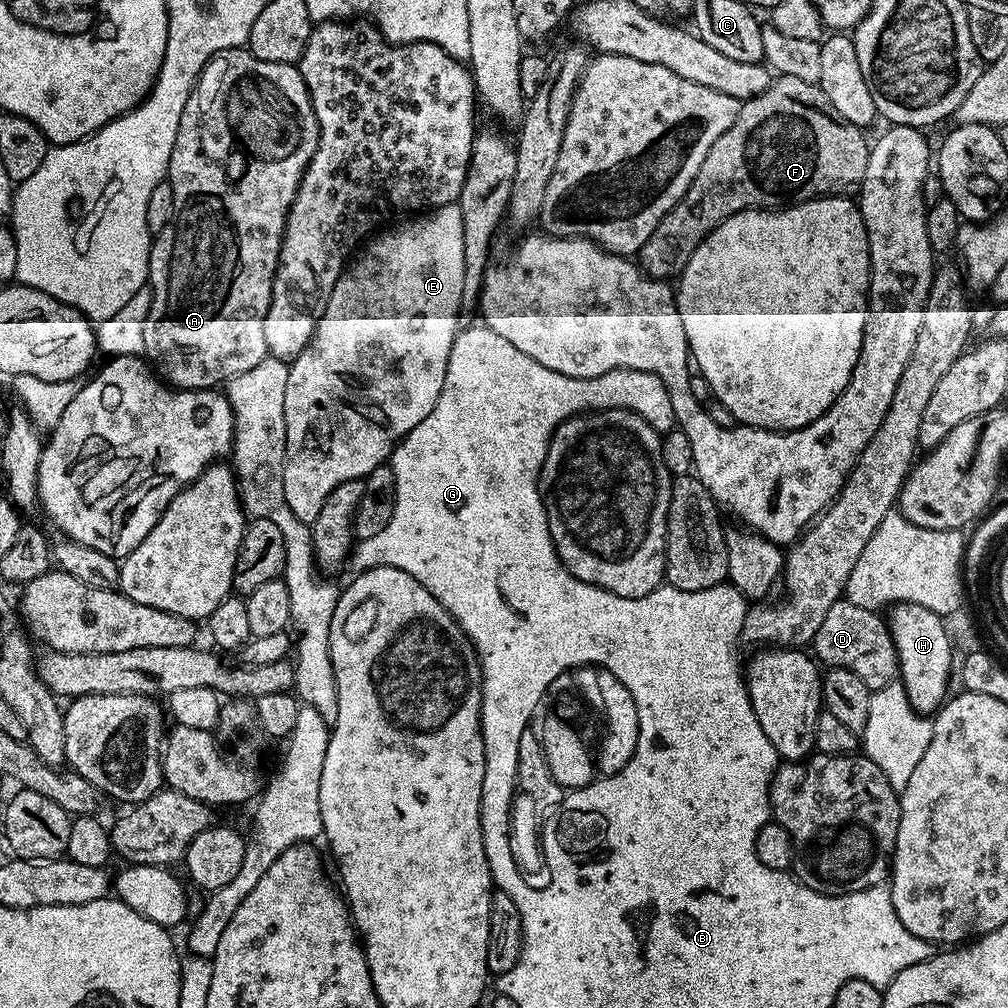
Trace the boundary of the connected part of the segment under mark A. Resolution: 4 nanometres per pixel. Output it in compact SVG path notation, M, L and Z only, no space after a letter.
M247 47L227 48L217 56L213 56L200 72L196 85L192 87L190 98L186 98L186 106L182 110L182 122L178 122L178 138L174 138L174 150L170 154L168 163L166 183L174 190L174 214L170 222L166 222L164 229L155 233L152 249L148 255L147 287L150 289L152 301L150 314L146 314L142 352L147 363L171 387L181 390L215 389L236 376L245 374L269 356L266 346L266 310L270 310L272 279L278 266L280 243L284 237L288 212L292 208L296 191L308 168L310 158L314 158L319 137L318 118L314 114L314 106L310 102L306 82L296 64L262 62L262 58L254 58L254 54L249 52Z

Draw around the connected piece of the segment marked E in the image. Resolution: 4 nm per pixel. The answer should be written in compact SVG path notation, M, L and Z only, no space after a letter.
M459 203L443 204L440 208L413 215L400 223L404 222L405 224L400 224L397 228L390 229L389 232L381 231L375 238L369 239L367 241L367 244L369 243L368 249L364 253L361 251L345 267L326 302L326 310L320 321L317 322L310 342L304 347L302 354L298 354L298 358L288 364L289 377L285 398L286 452L283 489L286 492L286 501L295 517L309 526L318 518L318 510L322 510L324 500L330 494L330 490L334 490L334 486L342 486L342 482L350 482L351 480L364 480L378 465L385 463L391 457L393 450L396 449L397 443L404 439L405 434L410 430L414 430L414 426L418 426L418 422L422 422L422 418L426 418L434 410L434 402L438 402L438 394L442 394L442 382L446 378L446 366L450 358L450 350L458 331L456 312L461 311L460 295L462 294L464 263L462 262L462 214L460 213L460 205Z

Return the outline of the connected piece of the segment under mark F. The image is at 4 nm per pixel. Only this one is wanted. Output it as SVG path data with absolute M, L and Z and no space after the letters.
M777 75L775 79L773 79L770 87L762 94L758 94L754 98L750 98L741 103L738 118L734 118L734 126L730 126L730 130L726 130L726 134L722 134L722 138L718 138L718 142L714 142L714 146L710 146L710 154L706 154L706 158L702 158L702 166L698 170L698 174L694 174L694 182L690 182L690 186L686 190L684 197L664 215L662 222L658 222L658 226L654 226L654 234L650 234L650 238L646 238L646 242L640 247L638 253L638 263L640 267L643 268L647 276L653 276L655 280L672 282L679 277L680 273L686 270L686 266L690 262L694 250L698 250L700 243L702 243L715 228L722 226L722 222L726 222L726 218L730 218L742 210L746 210L747 208L776 210L781 206L791 206L795 203L801 204L807 200L816 200L820 196L855 197L857 193L859 193L862 182L866 178L866 162L868 161L870 144L869 141L864 141L864 135L865 133L861 131L861 129L850 122L846 122L846 118L842 118L842 114L838 114L838 110L834 110L830 98L826 98L826 94L822 91L819 84L802 82L802 78L790 78L789 76Z

